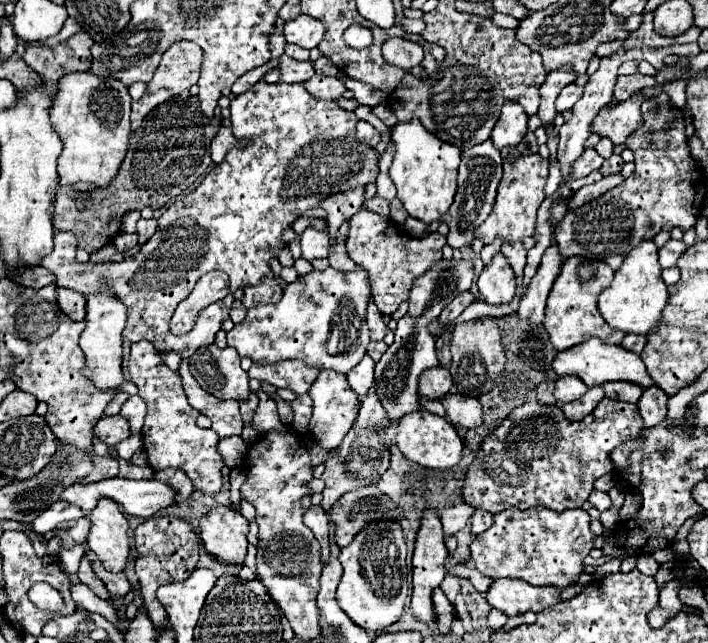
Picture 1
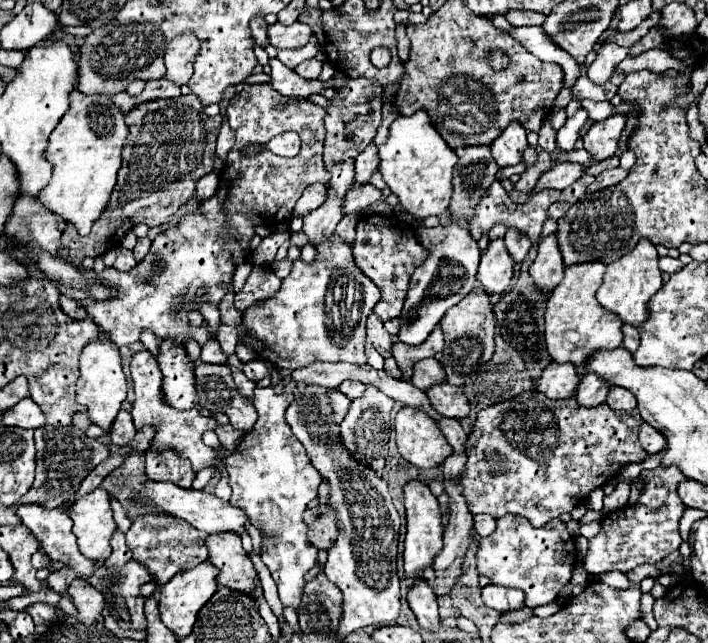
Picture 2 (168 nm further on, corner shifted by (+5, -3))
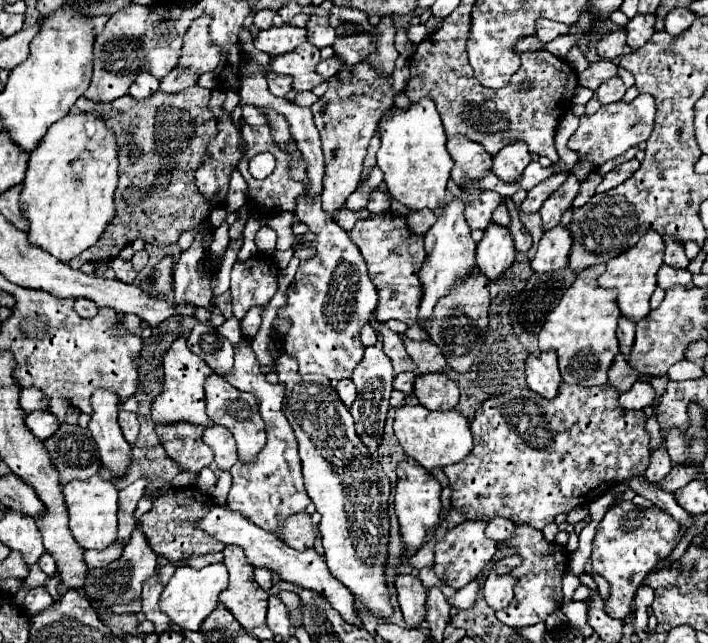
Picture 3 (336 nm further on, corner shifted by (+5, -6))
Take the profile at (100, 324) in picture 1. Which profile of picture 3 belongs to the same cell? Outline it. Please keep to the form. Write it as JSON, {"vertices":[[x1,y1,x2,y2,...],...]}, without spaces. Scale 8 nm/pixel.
{"vertices":[[98,389,92,395,92,407,94,413,88,429,98,445,100,463,114,479,122,479,132,463,132,447,118,427,118,397,112,391]]}

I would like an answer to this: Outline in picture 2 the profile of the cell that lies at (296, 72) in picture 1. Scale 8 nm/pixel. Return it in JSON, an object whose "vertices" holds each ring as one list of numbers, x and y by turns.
{"vertices":[[312,58,312,60,306,60,302,62,298,68,294,68,294,72,302,78,318,78,320,76,320,70,322,70,322,62]]}

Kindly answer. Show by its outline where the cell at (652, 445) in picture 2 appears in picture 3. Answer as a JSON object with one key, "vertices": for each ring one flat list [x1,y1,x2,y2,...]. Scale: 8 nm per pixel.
{"vertices":[[660,447,660,449,652,451,650,465,646,469,646,479,652,481,652,483,660,483,670,471,672,471,672,467,670,467,670,455,666,455,666,449]]}

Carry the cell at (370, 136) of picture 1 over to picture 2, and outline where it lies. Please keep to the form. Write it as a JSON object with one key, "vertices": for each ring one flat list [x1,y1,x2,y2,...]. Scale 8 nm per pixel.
{"vertices":[[368,144,366,150,358,154,358,160,356,160,356,182,358,184,368,182,374,170,378,170,378,146]]}

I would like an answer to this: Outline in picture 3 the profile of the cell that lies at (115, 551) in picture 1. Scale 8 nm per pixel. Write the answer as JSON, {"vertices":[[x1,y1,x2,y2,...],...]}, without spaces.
{"vertices":[[94,475,86,481,70,481,64,485,64,495,70,513,70,531,76,543,84,549,104,549,116,539,116,509,118,509,118,489,112,481]]}

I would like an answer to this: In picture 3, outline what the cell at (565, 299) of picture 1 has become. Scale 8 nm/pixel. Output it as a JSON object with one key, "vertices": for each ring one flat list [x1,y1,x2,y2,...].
{"vertices":[[604,265,584,269,574,285,564,293,558,307,552,309,540,331,540,351,554,349,558,353,562,379,570,385,590,387,608,383,608,371,620,351,616,339,616,325,620,319,620,309,616,303,618,295,616,291,606,291,596,283,604,271]]}

